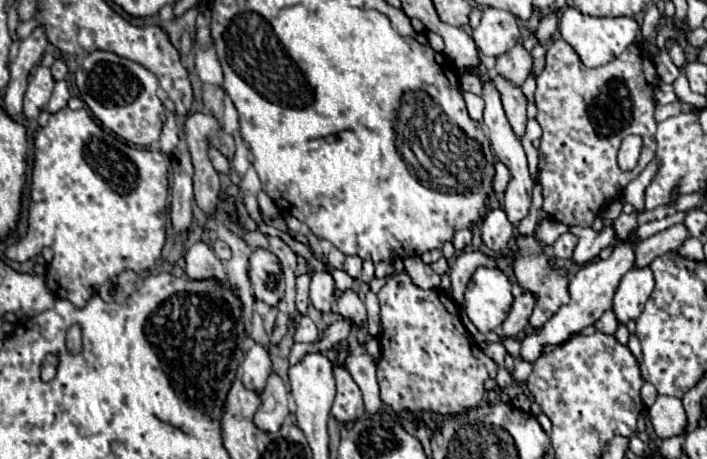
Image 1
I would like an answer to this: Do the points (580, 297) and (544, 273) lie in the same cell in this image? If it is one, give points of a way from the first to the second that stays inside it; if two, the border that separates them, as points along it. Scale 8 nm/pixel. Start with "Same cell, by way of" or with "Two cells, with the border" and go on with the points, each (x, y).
Two cells, with the border (529, 329), (540, 331), (543, 325), (546, 325), (547, 321), (550, 321), (551, 317), (554, 317), (555, 313), (570, 301), (570, 279)

